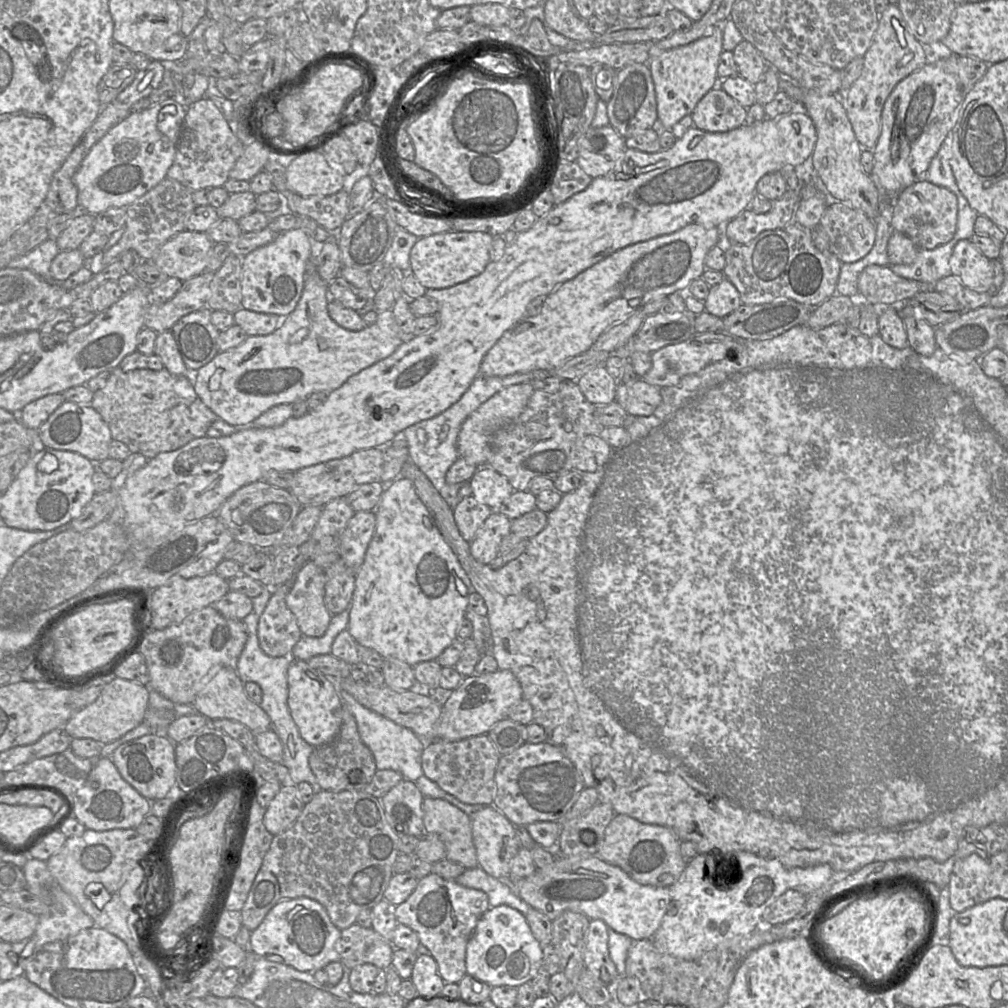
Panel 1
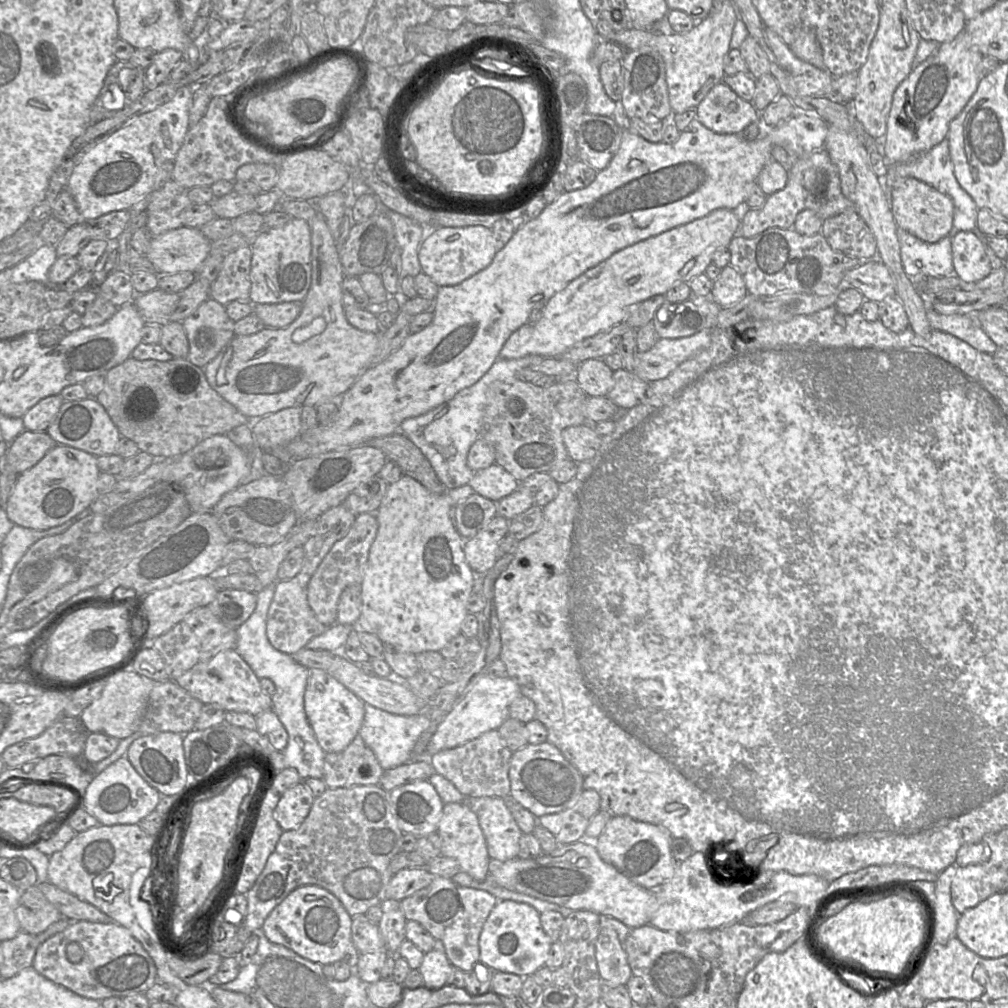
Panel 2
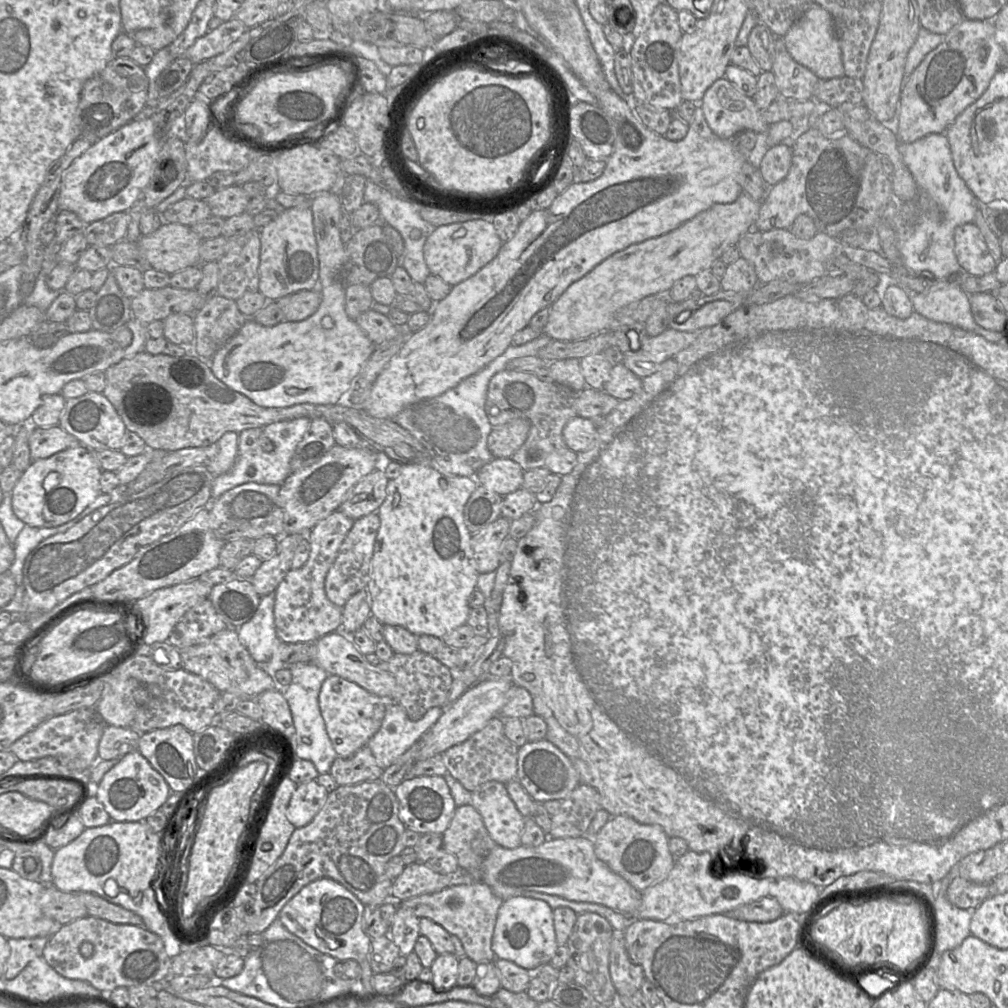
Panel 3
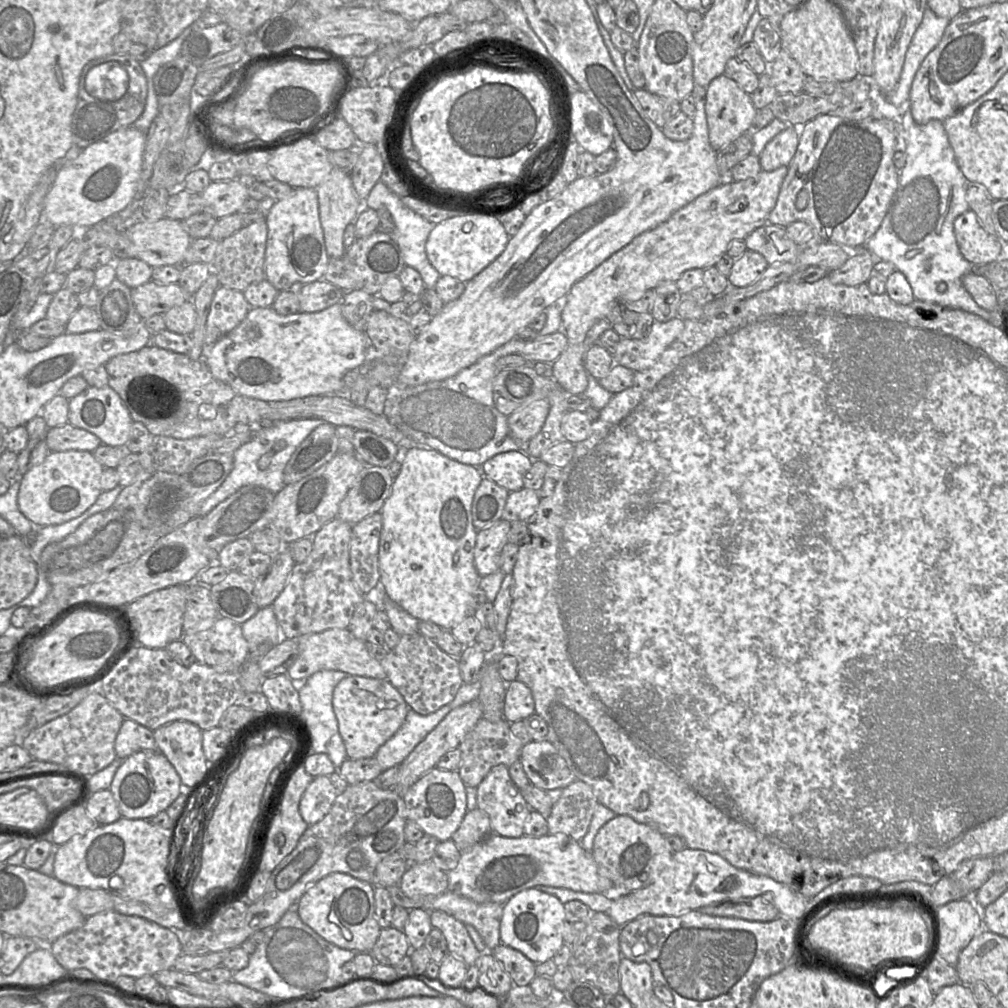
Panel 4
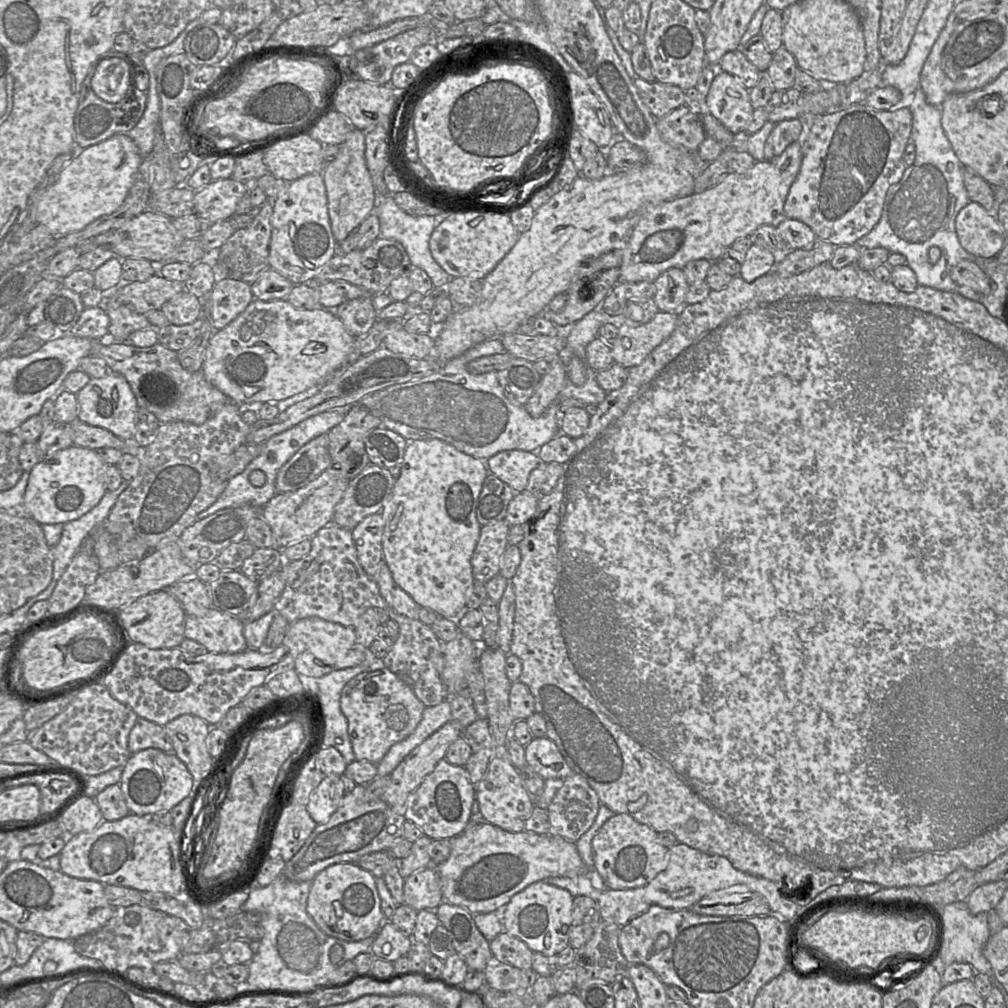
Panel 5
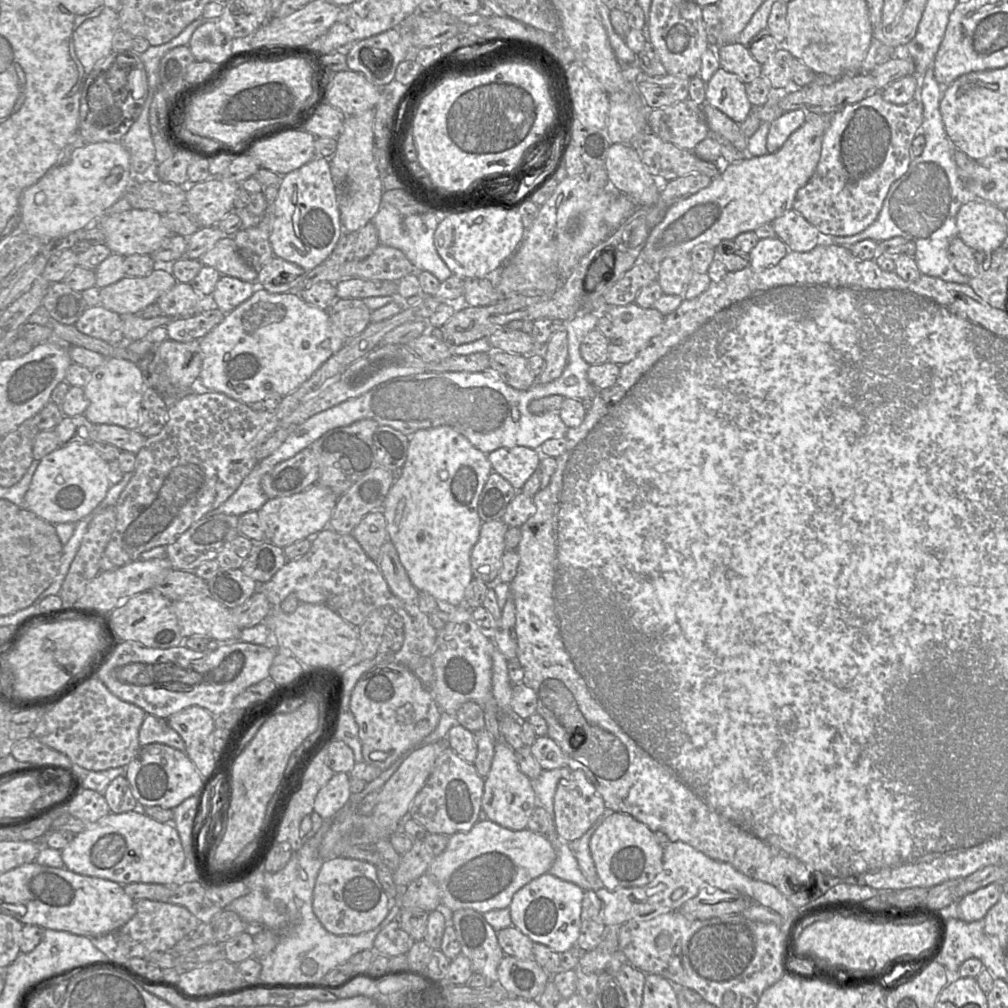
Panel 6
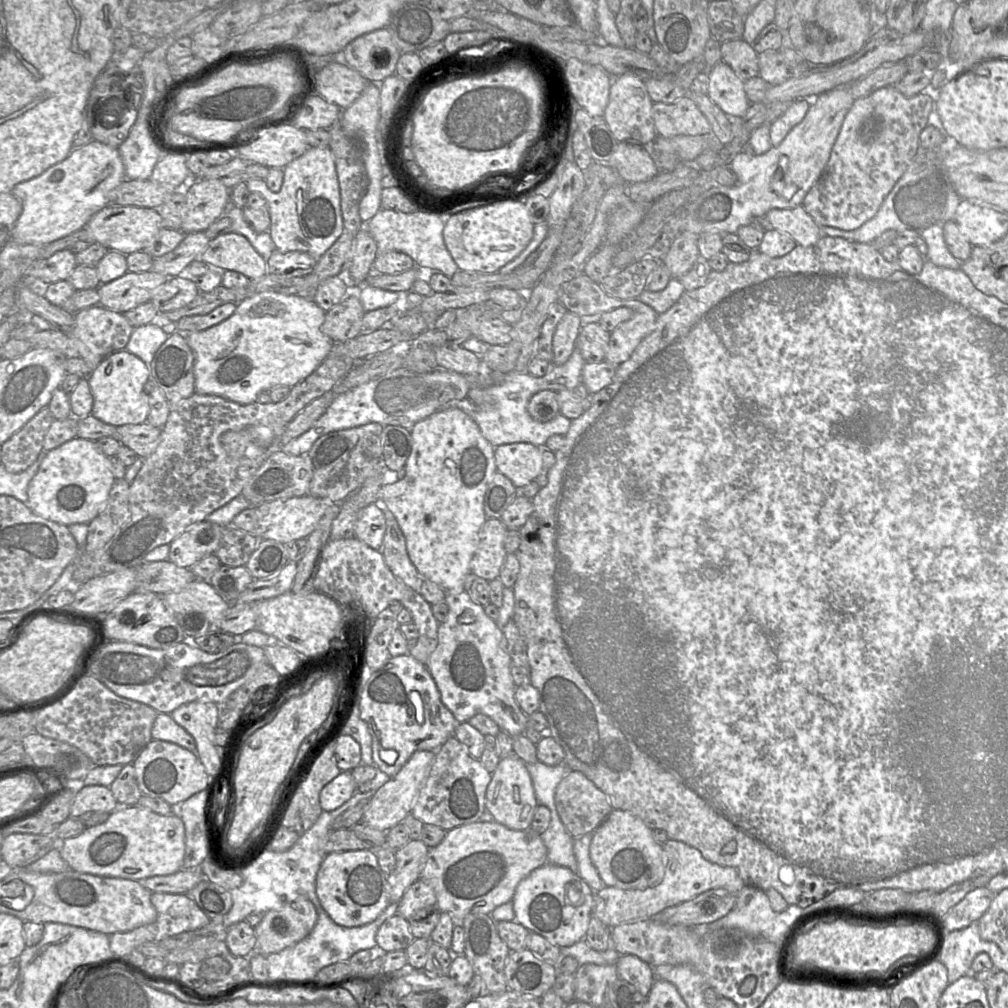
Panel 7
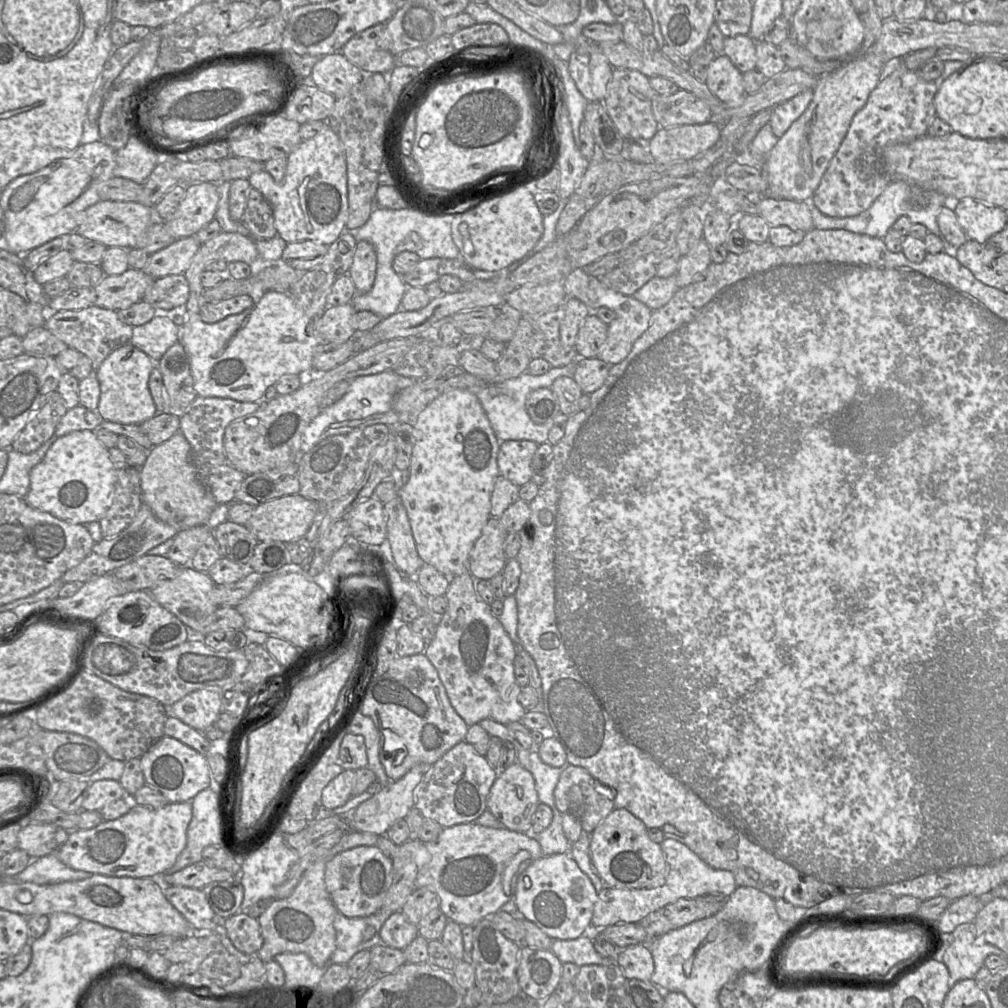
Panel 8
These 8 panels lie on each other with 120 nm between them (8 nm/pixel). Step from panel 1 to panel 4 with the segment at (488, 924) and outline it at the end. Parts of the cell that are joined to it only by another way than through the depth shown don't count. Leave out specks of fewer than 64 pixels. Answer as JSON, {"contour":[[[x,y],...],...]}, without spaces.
{"contour":[[[536,888],[523,890],[503,904],[500,941],[523,953],[533,963],[543,963],[552,959],[564,944],[562,936],[564,918],[564,904],[556,896]]]}

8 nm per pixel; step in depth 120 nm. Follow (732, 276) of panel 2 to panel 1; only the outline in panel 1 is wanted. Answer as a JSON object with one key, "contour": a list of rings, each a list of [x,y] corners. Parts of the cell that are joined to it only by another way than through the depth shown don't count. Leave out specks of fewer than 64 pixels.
{"contour":[[[724,277],[720,283],[710,287],[704,307],[709,314],[724,318],[736,310],[741,303],[737,288]]]}

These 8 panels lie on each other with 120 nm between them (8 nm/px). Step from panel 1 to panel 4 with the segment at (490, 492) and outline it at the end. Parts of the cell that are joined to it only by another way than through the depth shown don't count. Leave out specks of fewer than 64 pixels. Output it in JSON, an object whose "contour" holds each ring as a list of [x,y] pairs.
{"contour":[[[522,450],[499,453],[483,463],[483,478],[493,480],[509,492],[518,491],[524,487],[524,475],[533,461]]]}

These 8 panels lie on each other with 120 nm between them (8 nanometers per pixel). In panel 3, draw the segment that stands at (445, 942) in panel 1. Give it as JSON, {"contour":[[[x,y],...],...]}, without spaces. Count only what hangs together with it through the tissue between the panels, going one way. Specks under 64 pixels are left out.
{"contour":[[[482,881],[451,885],[441,891],[421,894],[401,901],[418,918],[428,918],[441,925],[451,935],[456,936],[464,950],[464,955],[475,963],[493,962],[492,936],[498,910],[503,900],[496,896]]]}

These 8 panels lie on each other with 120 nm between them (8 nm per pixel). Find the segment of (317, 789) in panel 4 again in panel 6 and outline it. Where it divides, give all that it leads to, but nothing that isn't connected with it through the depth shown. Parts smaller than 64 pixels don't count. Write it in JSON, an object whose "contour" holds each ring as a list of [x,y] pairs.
{"contour":[[[335,773],[318,792],[314,801],[314,810],[324,820],[331,820],[347,805],[351,795],[349,773]]]}

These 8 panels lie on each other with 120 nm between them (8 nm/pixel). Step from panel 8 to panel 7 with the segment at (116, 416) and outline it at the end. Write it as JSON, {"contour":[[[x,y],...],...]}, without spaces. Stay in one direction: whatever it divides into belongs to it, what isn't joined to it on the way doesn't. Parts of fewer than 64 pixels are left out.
{"contour":[[[126,349],[108,355],[88,376],[93,395],[91,415],[116,427],[146,422],[149,404],[145,385],[149,379],[149,365]]]}

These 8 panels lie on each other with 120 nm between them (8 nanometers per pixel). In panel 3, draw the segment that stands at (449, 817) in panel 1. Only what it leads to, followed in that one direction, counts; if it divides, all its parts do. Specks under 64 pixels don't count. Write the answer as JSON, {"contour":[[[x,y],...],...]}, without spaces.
{"contour":[[[471,804],[456,807],[443,833],[443,848],[455,855],[459,869],[480,881],[482,864],[494,845],[480,813]]]}

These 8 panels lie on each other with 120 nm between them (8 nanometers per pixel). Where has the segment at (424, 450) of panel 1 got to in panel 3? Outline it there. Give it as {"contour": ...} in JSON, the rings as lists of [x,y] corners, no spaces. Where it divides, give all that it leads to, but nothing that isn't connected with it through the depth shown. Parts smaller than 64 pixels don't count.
{"contour":[[[541,335],[523,345],[511,344],[501,355],[479,372],[467,377],[456,387],[430,399],[411,404],[399,412],[393,420],[413,435],[436,462],[436,469],[444,475],[474,477],[484,465],[494,459],[487,446],[487,438],[493,426],[486,414],[488,384],[507,364],[525,356],[537,356],[540,349],[552,339]]]}

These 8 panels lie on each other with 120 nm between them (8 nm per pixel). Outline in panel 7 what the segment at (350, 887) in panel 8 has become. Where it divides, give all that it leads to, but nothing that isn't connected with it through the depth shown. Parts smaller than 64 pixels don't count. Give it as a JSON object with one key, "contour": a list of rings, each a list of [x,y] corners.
{"contour":[[[372,849],[327,854],[316,877],[316,894],[329,917],[344,927],[373,922],[391,903],[388,876],[380,868]]]}

